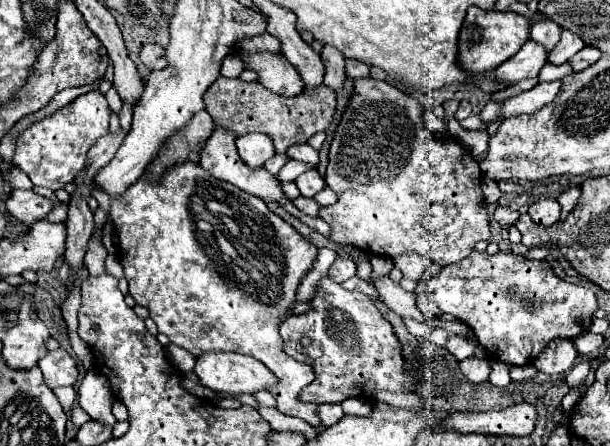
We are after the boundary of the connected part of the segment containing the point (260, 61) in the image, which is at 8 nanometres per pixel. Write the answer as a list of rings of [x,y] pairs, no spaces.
[[[236,48],[248,70],[258,74],[258,82],[274,94],[298,96],[304,90],[304,82],[296,68],[286,60],[282,52],[242,52]]]

